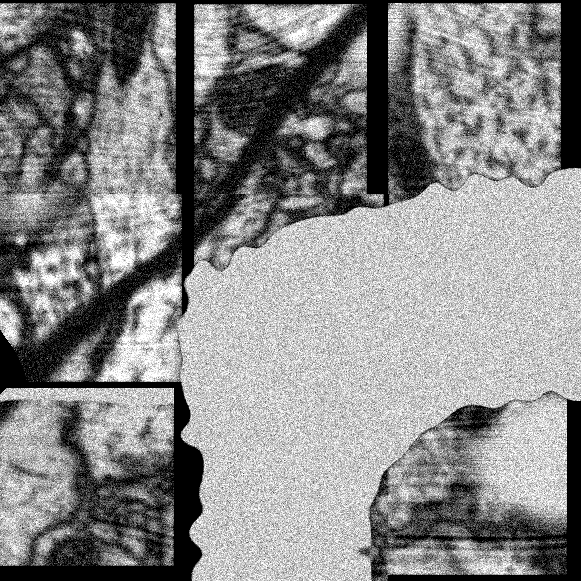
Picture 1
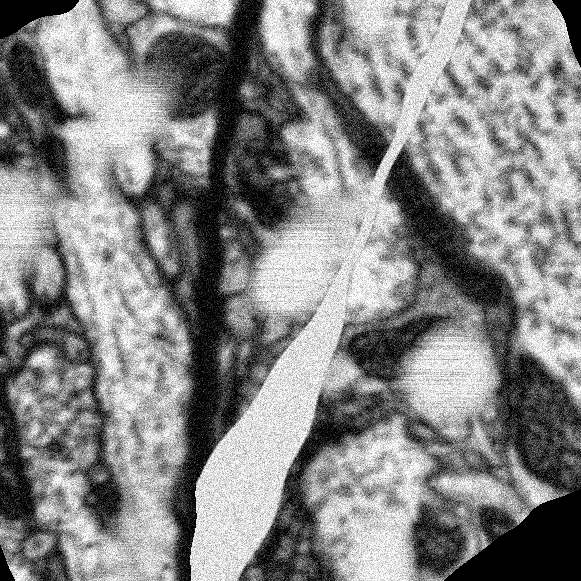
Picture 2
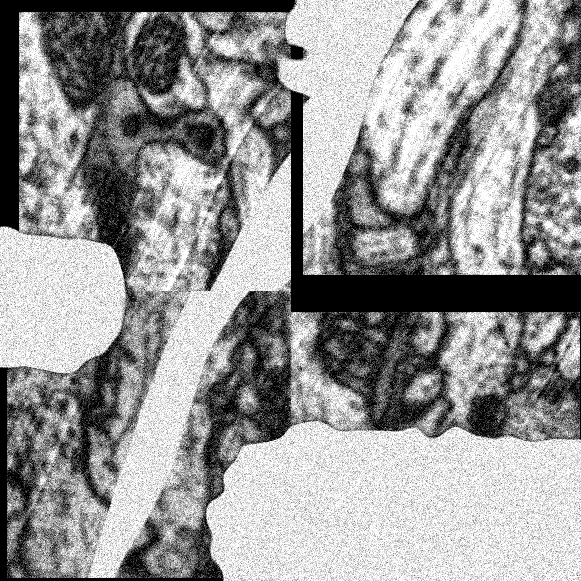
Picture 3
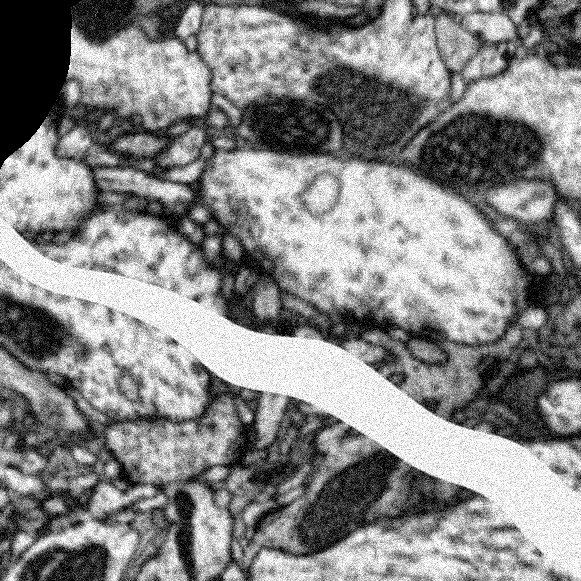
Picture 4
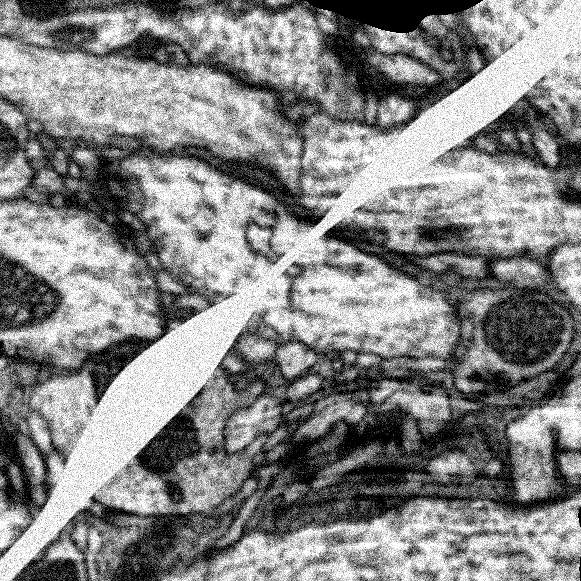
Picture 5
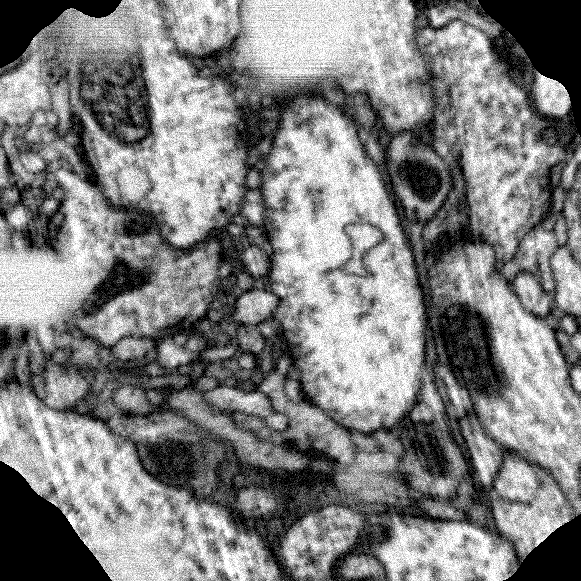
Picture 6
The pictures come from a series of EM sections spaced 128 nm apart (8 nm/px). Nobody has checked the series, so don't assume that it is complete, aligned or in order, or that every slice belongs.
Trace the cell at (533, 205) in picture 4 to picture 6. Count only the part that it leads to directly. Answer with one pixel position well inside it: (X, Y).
(455, 398)

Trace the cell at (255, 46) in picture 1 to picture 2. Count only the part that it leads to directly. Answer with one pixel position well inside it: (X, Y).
(117, 5)

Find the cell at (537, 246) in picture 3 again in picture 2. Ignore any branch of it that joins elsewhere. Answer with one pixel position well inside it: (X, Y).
(76, 347)

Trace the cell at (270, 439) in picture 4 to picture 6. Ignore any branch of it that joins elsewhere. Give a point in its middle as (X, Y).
(257, 305)

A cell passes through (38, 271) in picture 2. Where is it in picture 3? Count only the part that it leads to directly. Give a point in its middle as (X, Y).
(542, 326)

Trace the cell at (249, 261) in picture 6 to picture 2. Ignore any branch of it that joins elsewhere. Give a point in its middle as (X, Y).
(238, 311)

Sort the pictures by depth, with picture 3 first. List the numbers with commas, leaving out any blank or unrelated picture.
3, 2, 1, 5, 6, 4

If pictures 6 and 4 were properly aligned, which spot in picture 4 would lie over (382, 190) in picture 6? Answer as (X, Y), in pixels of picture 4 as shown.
(288, 148)

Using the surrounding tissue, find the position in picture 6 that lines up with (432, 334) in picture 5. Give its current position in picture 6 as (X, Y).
(364, 391)

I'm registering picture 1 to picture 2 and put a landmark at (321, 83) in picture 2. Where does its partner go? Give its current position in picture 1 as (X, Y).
(402, 118)

